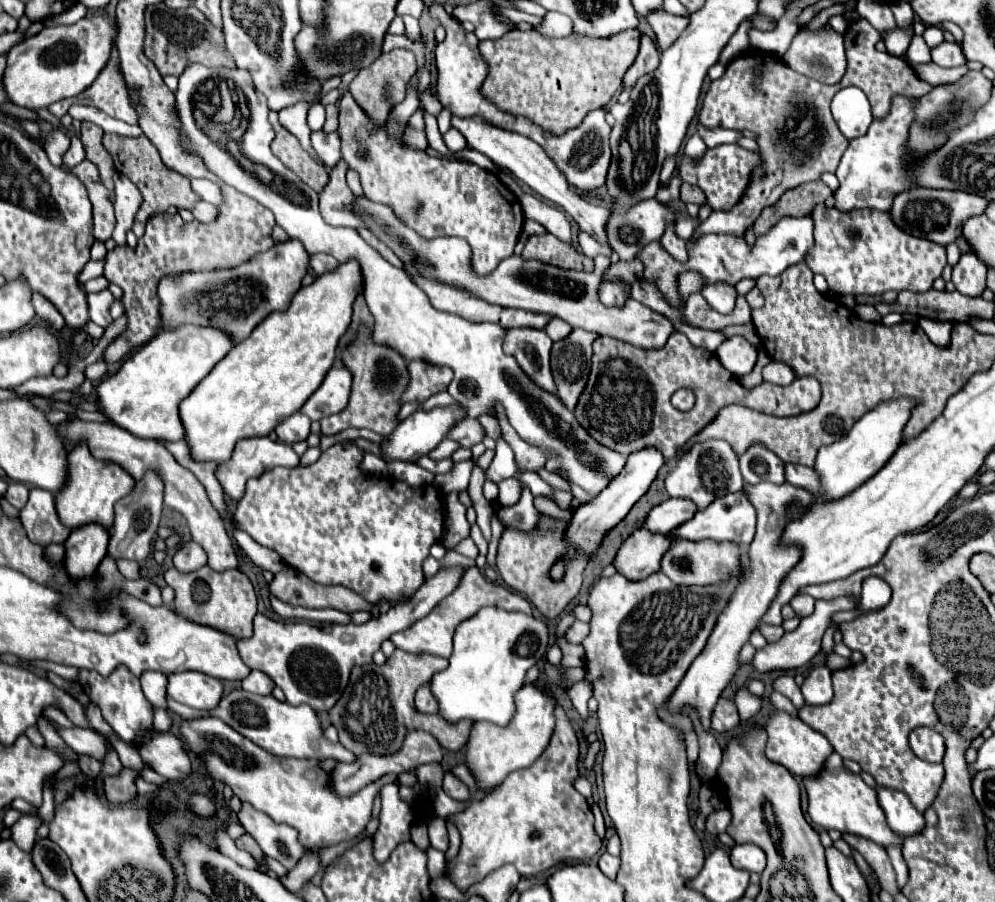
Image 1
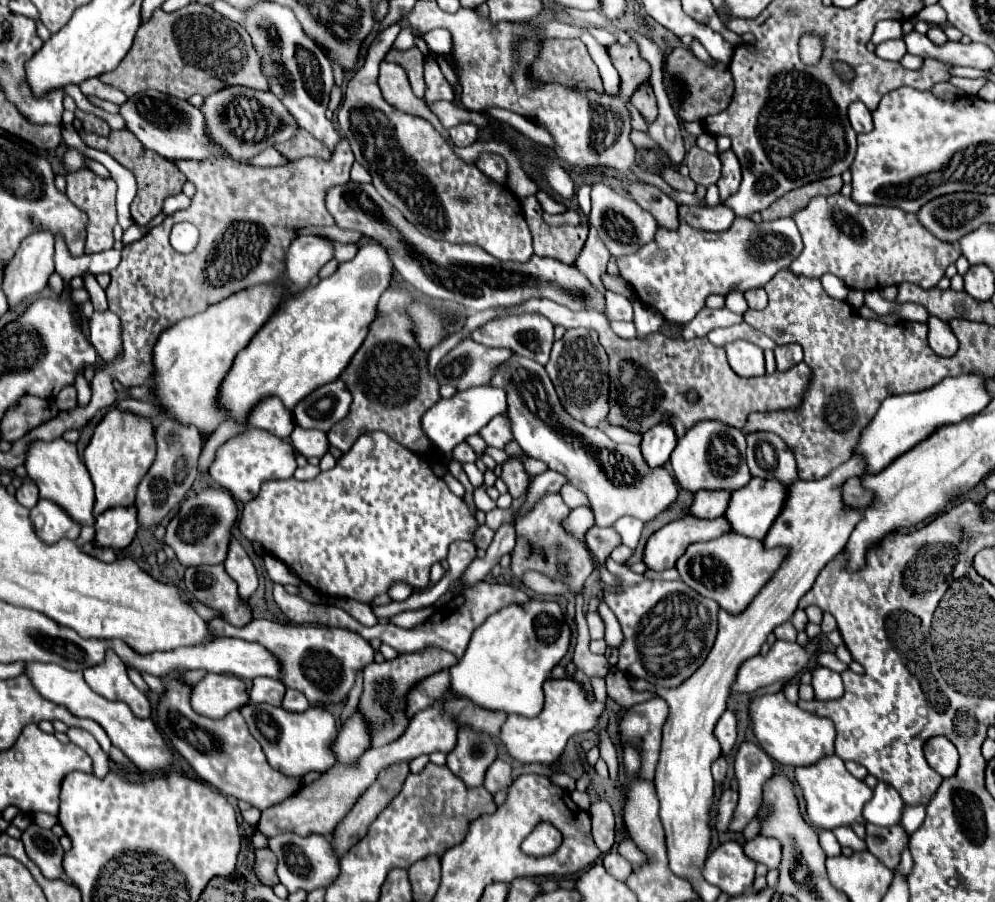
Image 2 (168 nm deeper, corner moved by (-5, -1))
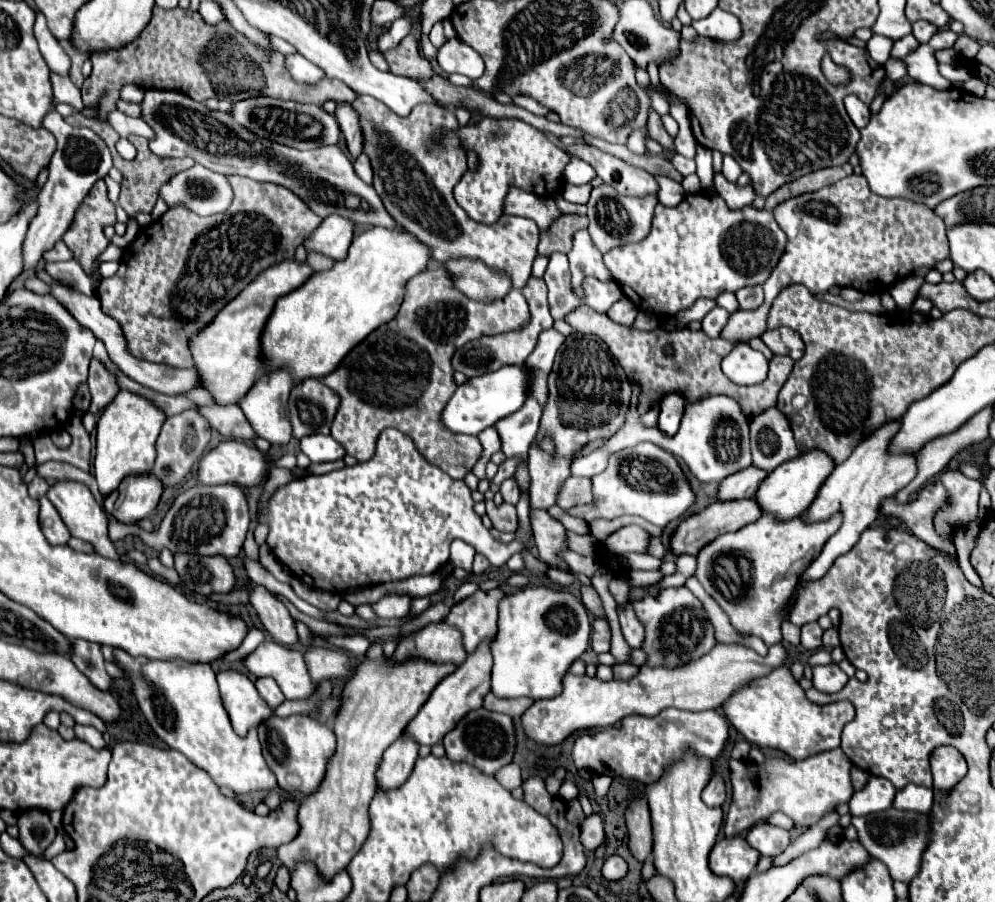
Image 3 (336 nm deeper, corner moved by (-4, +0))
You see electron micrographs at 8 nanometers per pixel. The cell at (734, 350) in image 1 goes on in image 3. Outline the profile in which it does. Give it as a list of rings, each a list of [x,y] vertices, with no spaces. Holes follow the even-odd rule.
[[[734,346],[734,350],[722,360],[722,372],[734,384],[760,384],[768,374],[768,360],[762,352],[746,346]]]

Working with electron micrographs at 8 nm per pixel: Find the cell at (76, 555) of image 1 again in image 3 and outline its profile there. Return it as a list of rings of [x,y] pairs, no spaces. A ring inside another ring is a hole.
[[[154,474],[126,476],[120,486],[104,498],[106,512],[116,520],[134,524],[146,518],[162,496],[162,482]]]

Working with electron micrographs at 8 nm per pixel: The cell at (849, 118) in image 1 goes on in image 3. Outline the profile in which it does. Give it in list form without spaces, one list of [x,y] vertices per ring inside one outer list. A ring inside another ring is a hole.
[[[856,94],[846,96],[844,106],[846,106],[846,112],[848,112],[850,120],[856,124],[856,128],[864,128],[866,122],[870,120],[870,108]]]

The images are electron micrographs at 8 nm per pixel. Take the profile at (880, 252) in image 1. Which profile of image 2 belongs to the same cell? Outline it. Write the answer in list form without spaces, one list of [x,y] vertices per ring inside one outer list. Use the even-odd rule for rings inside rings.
[[[839,193],[811,199],[793,219],[805,249],[789,269],[805,277],[833,273],[849,289],[889,287],[903,281],[919,285],[921,289],[931,289],[945,275],[945,269],[961,255],[957,245],[947,245],[927,233],[913,213],[895,207],[859,207],[851,203],[851,197],[841,197]]]

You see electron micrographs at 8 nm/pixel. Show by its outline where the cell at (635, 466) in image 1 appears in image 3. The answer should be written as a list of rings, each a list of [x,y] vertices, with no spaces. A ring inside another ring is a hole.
[[[670,392],[666,394],[666,398],[662,400],[662,410],[660,410],[660,420],[658,420],[658,428],[666,434],[674,434],[678,430],[682,412],[686,406],[686,398],[680,392]]]

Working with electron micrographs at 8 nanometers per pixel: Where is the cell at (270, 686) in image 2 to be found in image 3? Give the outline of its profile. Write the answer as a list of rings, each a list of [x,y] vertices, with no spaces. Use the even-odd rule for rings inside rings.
[[[258,678],[256,688],[262,694],[262,698],[268,702],[270,708],[276,708],[276,706],[280,706],[284,702],[284,694],[278,688],[278,684],[274,682],[274,678]]]

